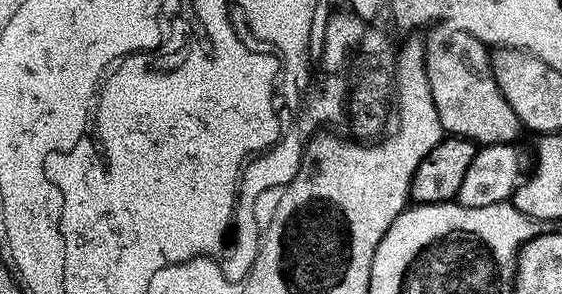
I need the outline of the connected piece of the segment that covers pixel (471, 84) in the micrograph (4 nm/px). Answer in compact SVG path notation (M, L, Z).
M438 23L426 33L426 69L438 121L447 134L465 137L479 146L517 142L520 126L490 66L487 46L471 33Z

